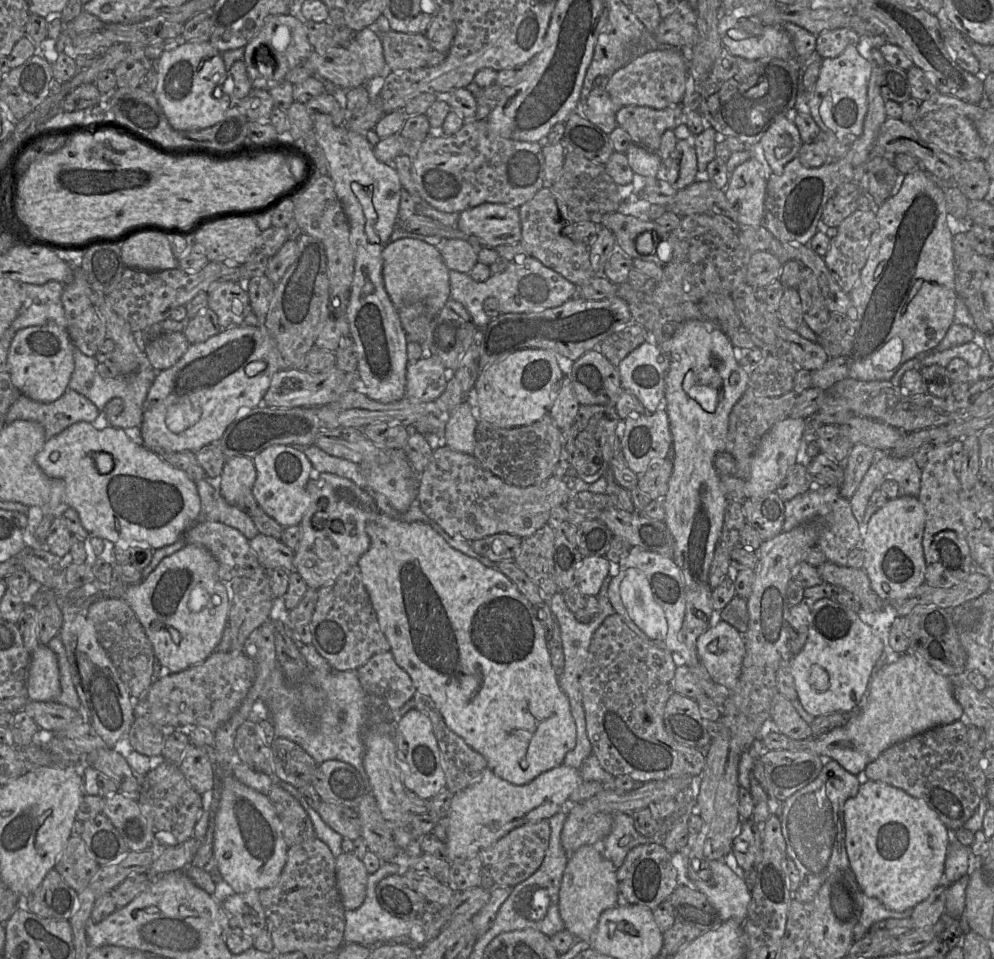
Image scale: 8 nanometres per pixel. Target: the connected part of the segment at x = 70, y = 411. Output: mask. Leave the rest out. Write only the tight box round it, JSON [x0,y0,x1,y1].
[5,389,99,441]

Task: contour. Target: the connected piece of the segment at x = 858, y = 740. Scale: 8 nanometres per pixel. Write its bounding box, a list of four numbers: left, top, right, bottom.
[759,653,963,775]

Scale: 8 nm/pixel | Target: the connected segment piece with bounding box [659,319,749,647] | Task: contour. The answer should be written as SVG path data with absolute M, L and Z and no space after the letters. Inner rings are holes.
M692 319L685 321L677 327L674 334L665 342L660 343L659 346L664 352L669 354L670 367L665 381L665 395L666 412L668 414L670 430L672 434L674 456L673 456L673 470L668 482L668 491L664 496L664 507L666 511L665 522L668 526L673 538L674 538L674 556L673 559L679 567L685 590L686 609L683 620L683 637L688 647L696 646L698 637L703 634L710 626L715 622L715 615L717 614L713 609L712 604L712 588L709 584L709 572L710 567L714 559L715 550L719 543L719 537L721 534L724 513L726 507L726 496L723 493L721 476L718 474L714 466L714 457L720 451L725 451L726 435L728 431L728 421L730 412L734 404L741 398L743 393L749 386L749 370L740 365L738 361L738 351L735 349L728 336L723 330L711 323L709 320Z

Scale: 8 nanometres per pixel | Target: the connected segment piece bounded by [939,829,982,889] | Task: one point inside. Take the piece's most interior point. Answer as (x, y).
(958, 855)

